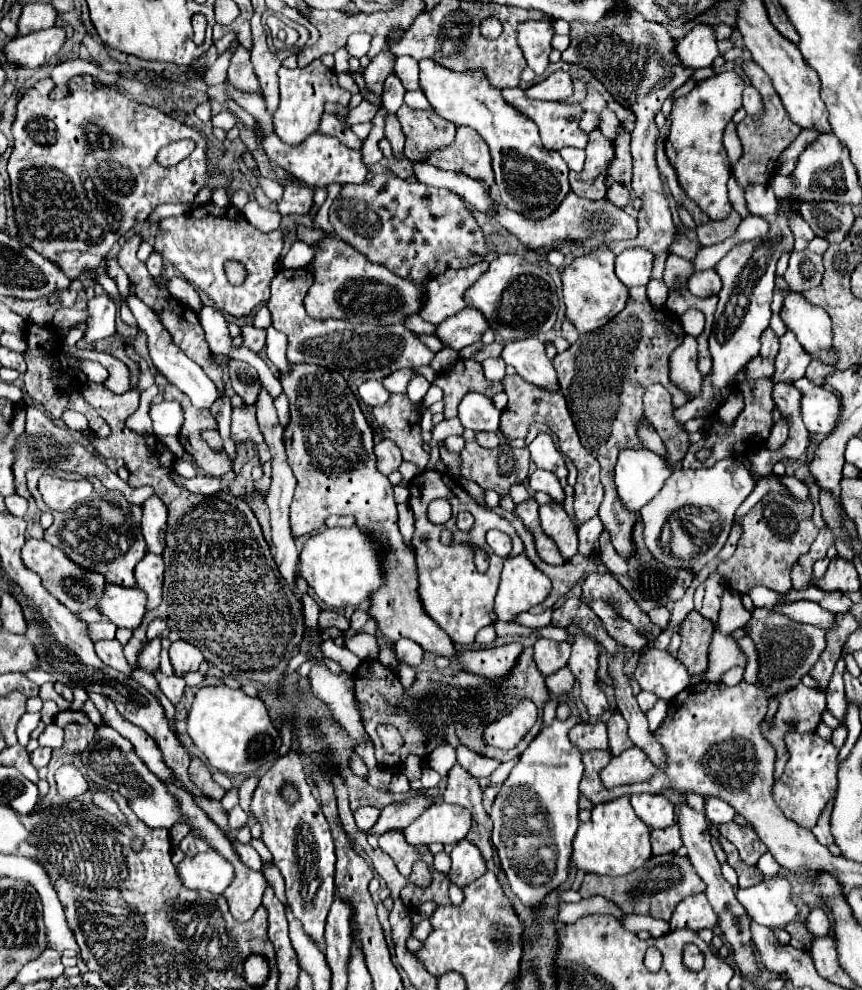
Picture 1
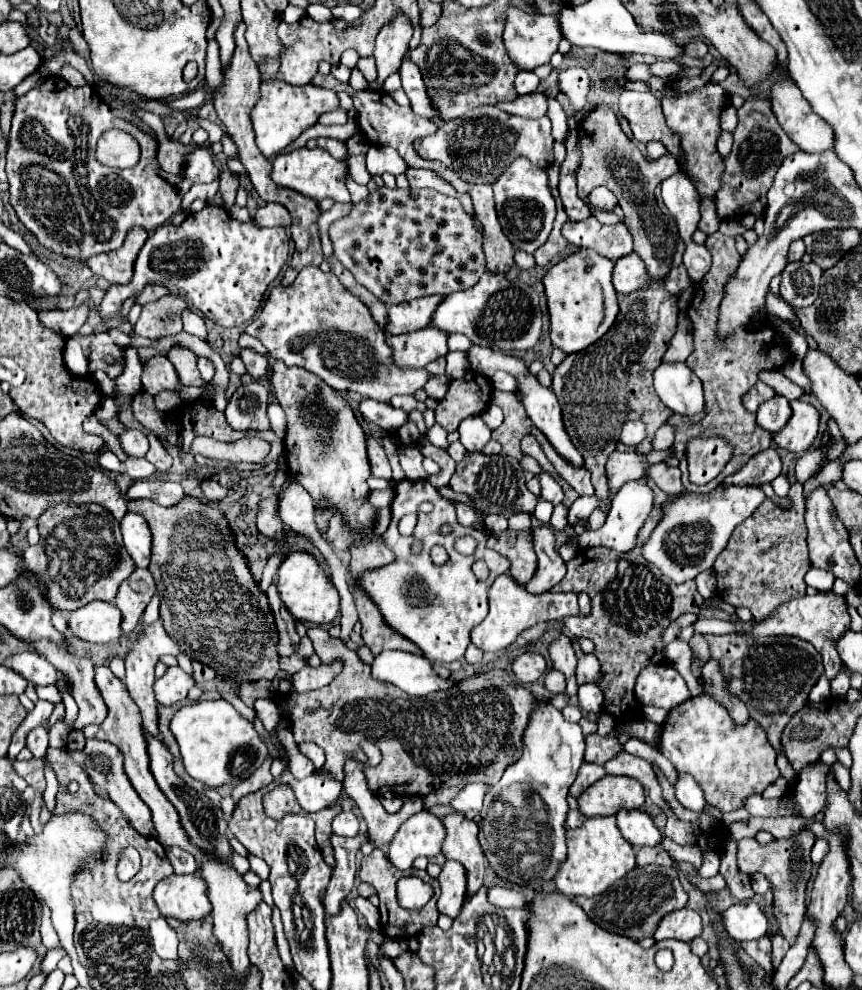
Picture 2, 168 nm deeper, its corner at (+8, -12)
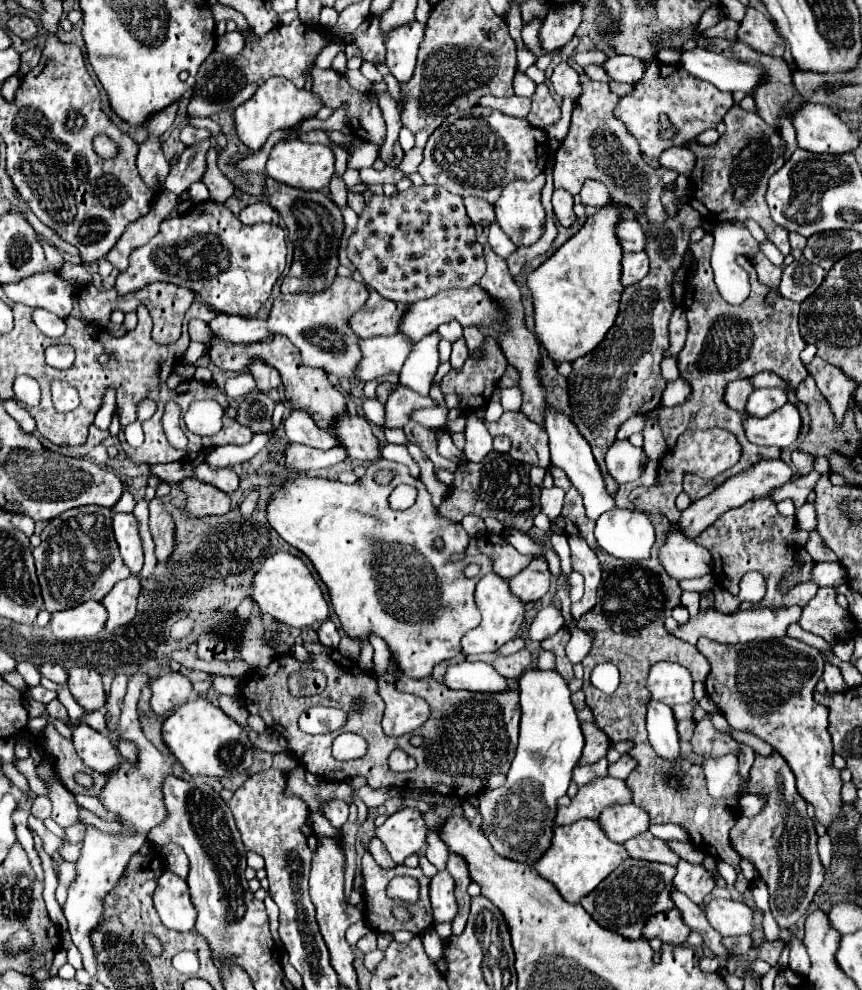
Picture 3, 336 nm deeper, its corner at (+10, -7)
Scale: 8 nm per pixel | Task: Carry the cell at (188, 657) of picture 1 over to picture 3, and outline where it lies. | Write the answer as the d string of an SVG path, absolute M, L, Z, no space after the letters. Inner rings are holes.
M180 672L158 676L150 684L150 688L152 688L152 710L156 714L164 714L166 710L184 704L192 694L192 682Z

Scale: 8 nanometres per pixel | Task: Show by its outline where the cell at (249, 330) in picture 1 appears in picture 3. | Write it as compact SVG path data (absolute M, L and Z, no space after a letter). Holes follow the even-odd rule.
M254 358L248 364L248 370L254 376L254 380L258 384L258 390L268 392L268 390L280 386L280 374L278 374L278 370L272 368L270 364L266 364L262 358Z

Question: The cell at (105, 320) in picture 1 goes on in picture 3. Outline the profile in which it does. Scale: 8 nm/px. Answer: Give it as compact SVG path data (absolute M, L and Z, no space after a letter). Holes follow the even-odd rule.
M192 204L188 212L166 218L160 232L130 254L130 266L116 278L118 296L130 294L152 282L196 280L192 290L216 312L230 316L254 316L268 300L272 286L284 272L286 236L282 226L244 226L224 204Z

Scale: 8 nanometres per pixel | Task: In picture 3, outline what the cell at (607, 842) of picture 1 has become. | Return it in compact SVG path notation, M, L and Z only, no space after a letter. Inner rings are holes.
M578 820L568 826L556 826L552 846L538 862L536 872L548 882L552 882L566 902L580 902L582 896L590 894L626 858L626 848L622 844L612 842L598 824L598 820Z

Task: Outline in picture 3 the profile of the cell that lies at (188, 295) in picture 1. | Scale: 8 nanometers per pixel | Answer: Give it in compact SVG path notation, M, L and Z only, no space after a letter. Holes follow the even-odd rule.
M192 318L188 322L188 334L192 340L198 340L198 342L210 342L210 338L214 338L210 326L198 318Z

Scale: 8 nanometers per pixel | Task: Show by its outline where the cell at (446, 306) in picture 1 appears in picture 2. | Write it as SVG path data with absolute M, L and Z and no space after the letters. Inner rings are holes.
M420 297L412 299L400 305L390 305L388 307L388 323L386 323L386 335L400 335L400 333L410 333L418 331L430 325L432 315L436 307L444 301L444 297Z

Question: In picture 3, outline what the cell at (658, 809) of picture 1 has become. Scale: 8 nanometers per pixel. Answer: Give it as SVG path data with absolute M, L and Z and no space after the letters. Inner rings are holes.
M626 804L626 806L610 806L602 812L598 818L602 828L606 830L606 836L610 840L624 844L626 840L646 832L650 828L646 810L638 808L636 804Z

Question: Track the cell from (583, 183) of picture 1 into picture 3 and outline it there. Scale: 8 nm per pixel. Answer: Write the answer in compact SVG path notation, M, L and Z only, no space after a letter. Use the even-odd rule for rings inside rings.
M554 190L552 196L552 206L554 206L554 214L558 218L558 222L562 226L572 226L576 222L576 214L574 214L574 198L570 192L566 190Z

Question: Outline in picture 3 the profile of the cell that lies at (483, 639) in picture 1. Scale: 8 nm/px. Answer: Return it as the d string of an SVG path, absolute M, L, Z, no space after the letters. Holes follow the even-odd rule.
M520 650L512 656L506 656L506 658L496 658L494 653L484 653L478 655L466 656L468 661L484 661L492 662L494 668L508 680L518 680L526 670L530 670L532 662L534 662L534 656L528 652L528 650Z

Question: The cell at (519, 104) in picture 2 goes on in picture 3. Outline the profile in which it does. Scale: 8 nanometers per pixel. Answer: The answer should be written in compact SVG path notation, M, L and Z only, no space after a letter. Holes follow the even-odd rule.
M482 96L482 100L478 102L480 106L490 106L496 108L508 116L516 116L516 118L526 118L530 112L530 98L524 96L508 96L508 98L498 98L498 96Z

